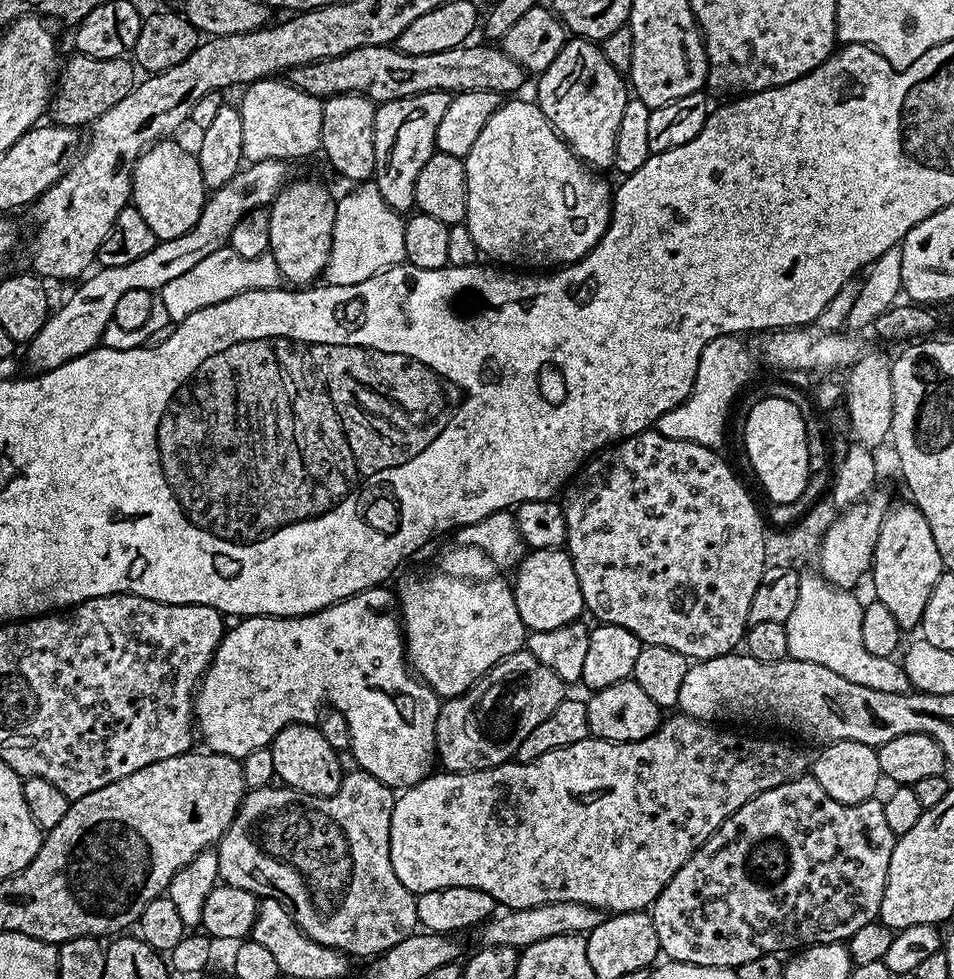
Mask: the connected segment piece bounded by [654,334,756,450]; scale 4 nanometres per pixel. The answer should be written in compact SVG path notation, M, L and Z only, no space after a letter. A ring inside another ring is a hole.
M730 334L716 336L707 343L699 356L698 372L691 394L680 406L659 416L654 425L655 431L664 437L692 441L713 450L721 447L728 410L738 392L751 378L756 366L751 350L742 340L739 335Z

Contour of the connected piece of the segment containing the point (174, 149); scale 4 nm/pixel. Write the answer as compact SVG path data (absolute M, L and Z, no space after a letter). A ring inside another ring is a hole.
M172 138L156 141L155 144L144 149L143 154L137 158L136 165L132 168L131 207L138 210L138 214L144 219L146 226L150 226L157 241L174 239L186 234L198 223L205 206L206 189L197 157L191 151L188 153L182 145L175 144L176 142Z

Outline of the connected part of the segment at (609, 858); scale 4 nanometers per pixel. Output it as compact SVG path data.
M687 714L680 715L666 721L653 736L648 736L645 740L629 739L625 743L615 744L609 740L587 738L574 742L573 745L552 749L537 760L525 764L509 762L500 764L497 768L483 768L477 772L440 770L437 771L437 776L428 776L425 780L423 777L419 782L405 787L402 794L396 796L390 822L390 862L394 866L394 874L398 874L398 882L402 882L402 886L406 886L406 890L414 894L450 886L477 888L490 894L497 905L508 910L558 902L585 904L587 908L599 908L608 914L647 909L656 901L666 882L674 878L676 871L715 834L726 818L746 806L750 798L774 786L782 786L786 782L796 780L810 768L810 756L784 740L751 740L750 737L739 736L736 732L715 732L710 725L703 724L708 723L703 719Z

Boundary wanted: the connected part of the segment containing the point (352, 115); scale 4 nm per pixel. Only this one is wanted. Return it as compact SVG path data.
M349 94L346 96L329 96L323 101L321 118L322 152L328 155L332 168L340 176L351 182L368 182L376 175L374 158L374 118L377 105L367 96Z

